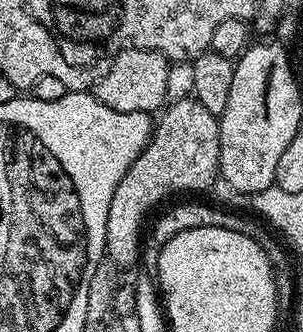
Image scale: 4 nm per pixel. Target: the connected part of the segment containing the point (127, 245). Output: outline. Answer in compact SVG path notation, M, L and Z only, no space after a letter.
M194 97L173 103L158 116L160 119L154 124L147 147L137 157L137 161L129 165L125 177L121 177L113 193L113 201L109 201L105 255L123 269L138 261L139 251L141 255L141 236L148 222L147 214L166 195L174 191L203 191L219 175L218 118Z

